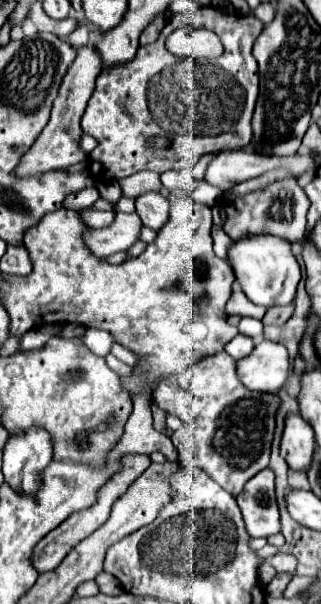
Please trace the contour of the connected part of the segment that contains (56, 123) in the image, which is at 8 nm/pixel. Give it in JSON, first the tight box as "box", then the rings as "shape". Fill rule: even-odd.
{"box":[17,45,101,175],"shape":[[[87,45],[79,51],[77,59],[73,61],[73,65],[69,67],[69,71],[63,79],[63,85],[61,85],[59,95],[55,99],[55,105],[51,109],[51,119],[45,125],[39,139],[35,141],[35,145],[23,157],[23,161],[17,169],[19,175],[45,173],[45,171],[51,171],[51,169],[65,169],[65,167],[71,167],[71,165],[87,159],[87,155],[79,149],[79,137],[83,135],[81,127],[79,127],[79,121],[85,113],[85,107],[87,107],[87,101],[91,99],[91,93],[95,91],[95,77],[101,71],[99,61],[101,59],[99,59],[97,51],[91,45]]]}

